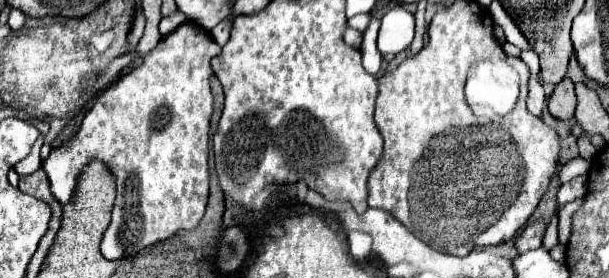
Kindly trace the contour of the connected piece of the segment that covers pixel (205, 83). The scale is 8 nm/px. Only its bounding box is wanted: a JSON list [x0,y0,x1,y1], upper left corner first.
[43,21,221,261]

